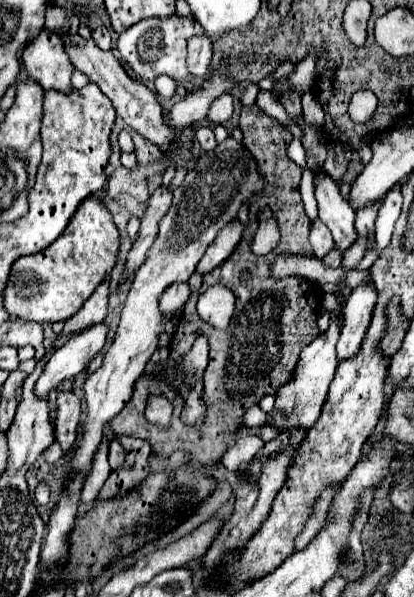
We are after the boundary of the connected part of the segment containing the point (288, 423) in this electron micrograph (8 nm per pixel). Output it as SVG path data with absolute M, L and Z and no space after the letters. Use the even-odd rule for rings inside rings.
M330 313L330 325L324 333L320 333L310 345L306 345L300 353L300 359L294 367L292 379L278 389L274 395L276 403L274 409L268 413L268 427L274 427L278 433L286 433L290 429L302 429L308 431L310 425L316 423L322 403L326 401L326 393L330 387L330 381L334 379L336 367L338 367L338 357L336 357L336 343L338 343L338 333L340 333L340 319L336 313Z

